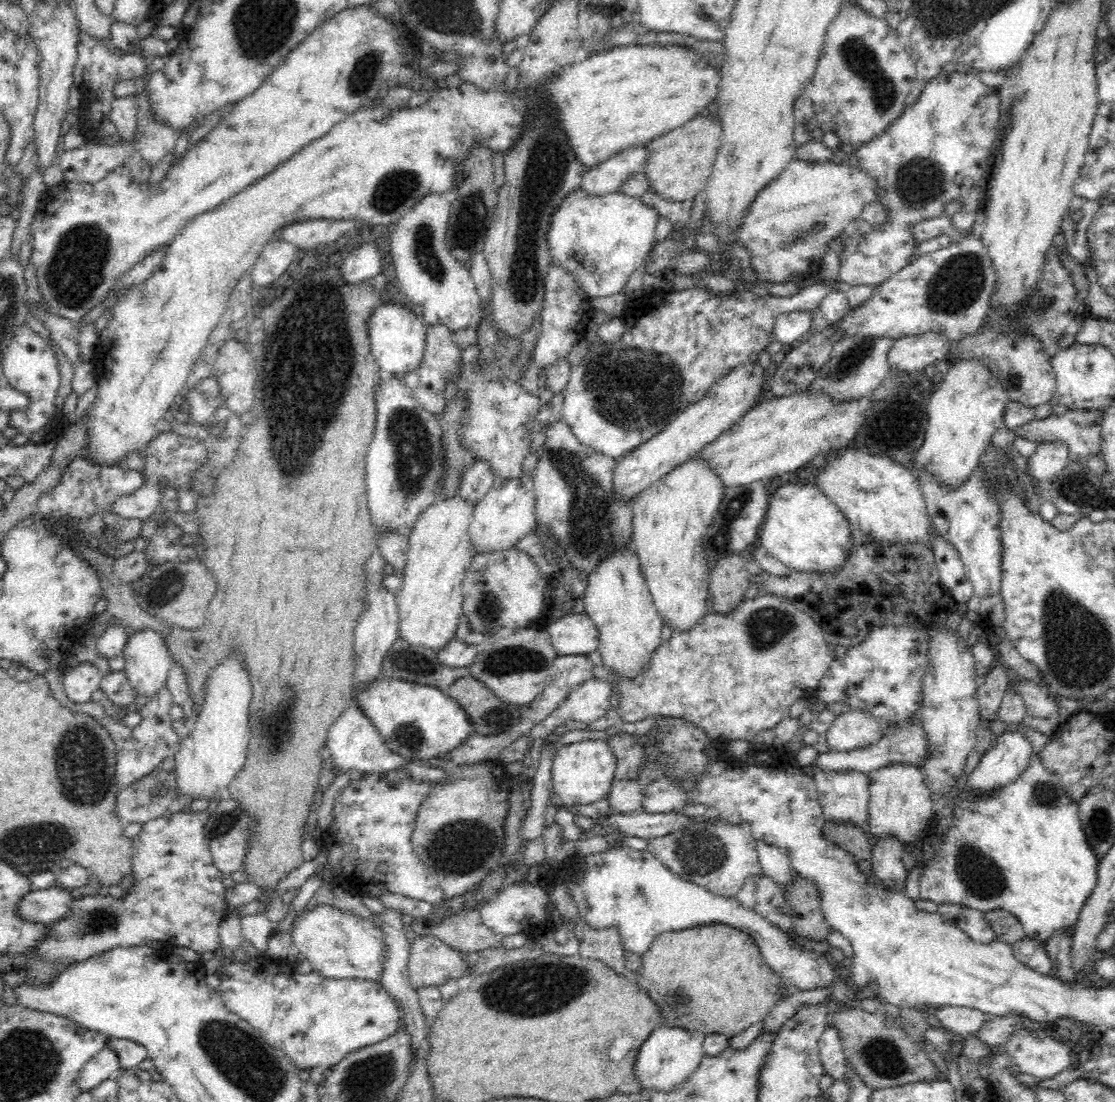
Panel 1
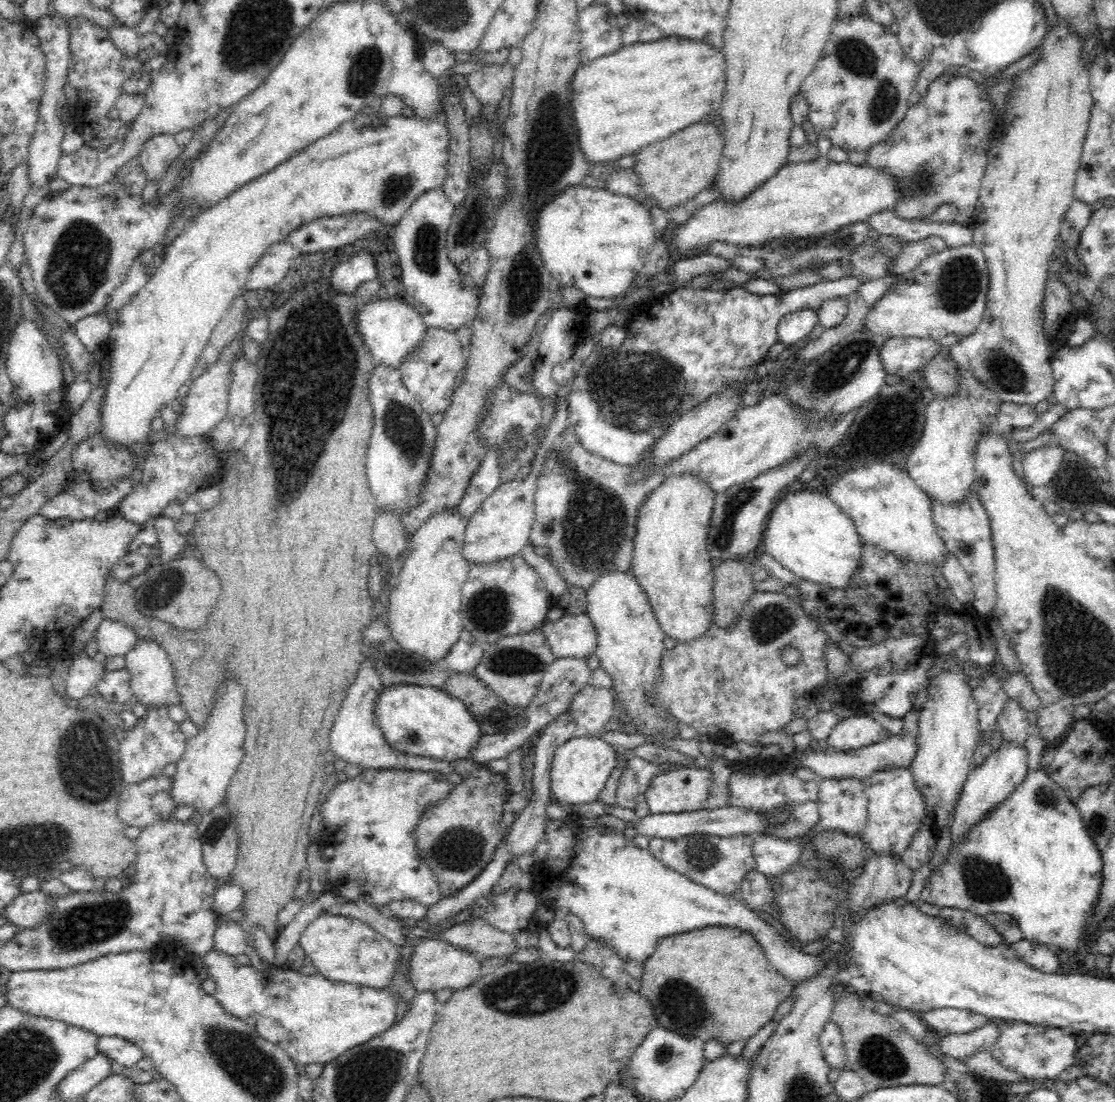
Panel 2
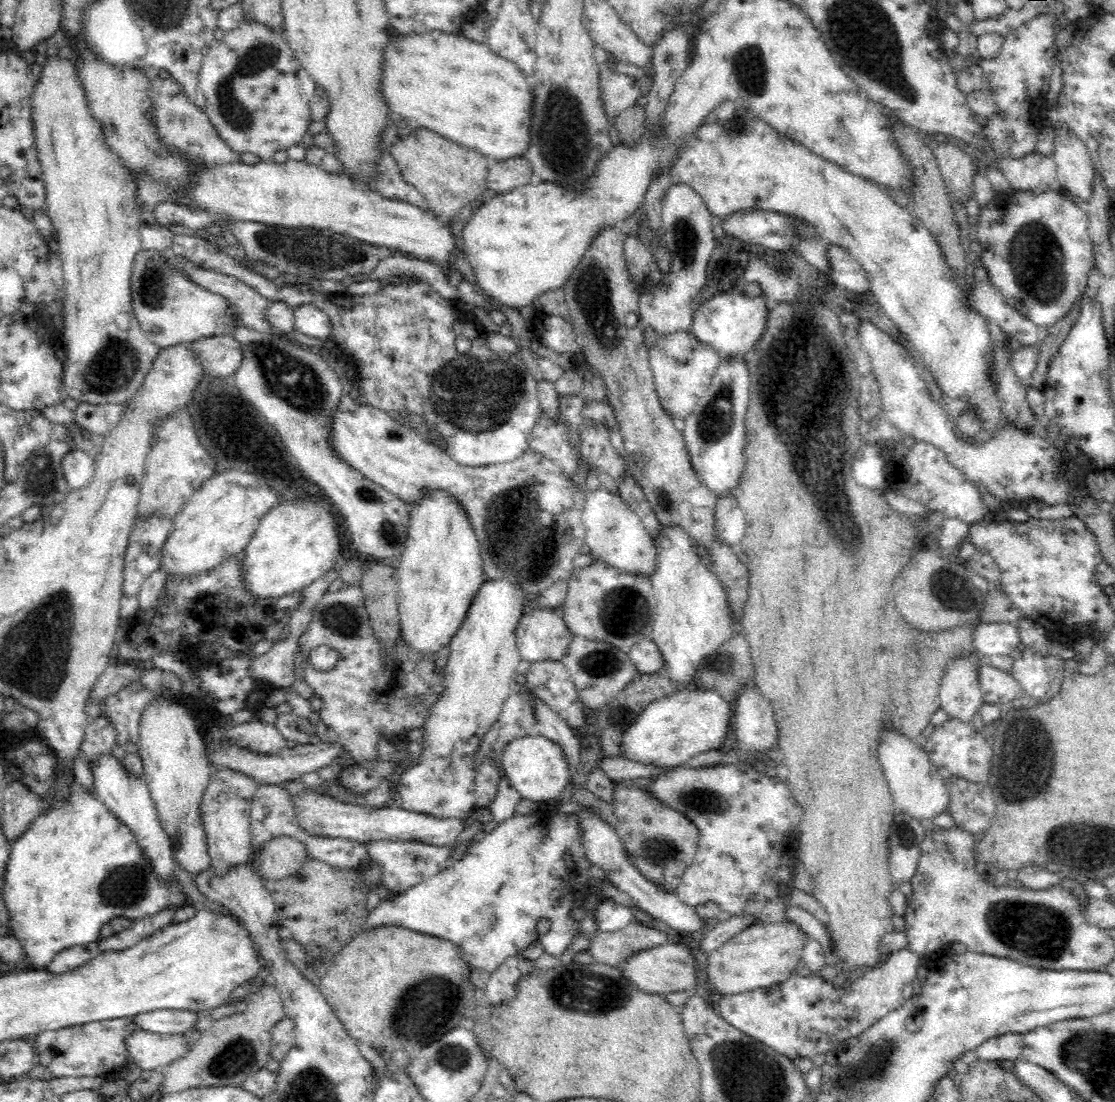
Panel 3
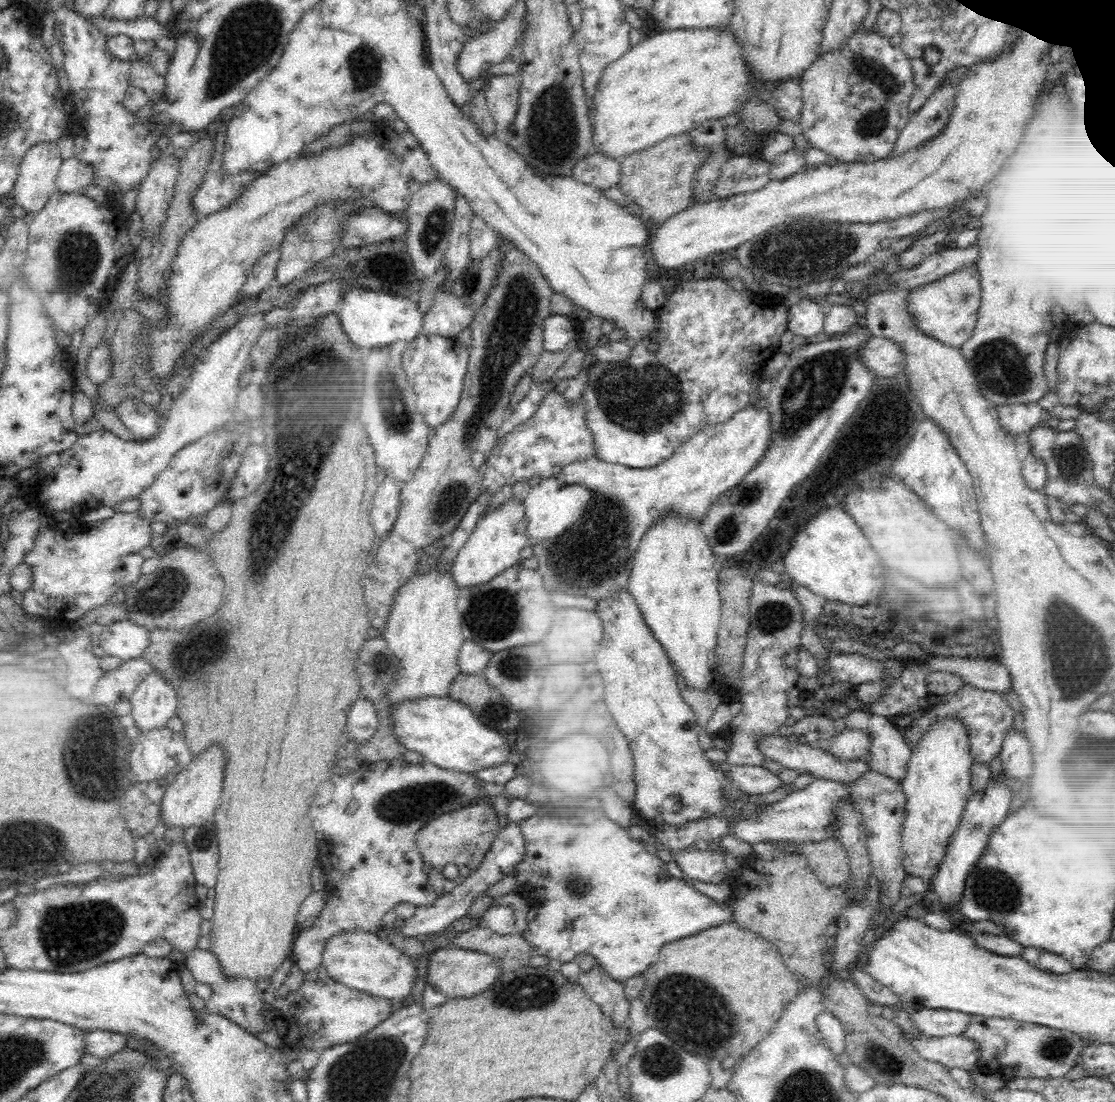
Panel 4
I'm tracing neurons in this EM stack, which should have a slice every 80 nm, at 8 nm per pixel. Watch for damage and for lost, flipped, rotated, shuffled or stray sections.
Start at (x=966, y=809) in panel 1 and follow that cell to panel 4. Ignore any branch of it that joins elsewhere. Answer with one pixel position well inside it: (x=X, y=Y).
(x=1053, y=888)

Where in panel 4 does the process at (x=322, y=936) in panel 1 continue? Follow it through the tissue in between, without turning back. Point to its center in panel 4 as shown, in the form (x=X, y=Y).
(x=365, y=962)

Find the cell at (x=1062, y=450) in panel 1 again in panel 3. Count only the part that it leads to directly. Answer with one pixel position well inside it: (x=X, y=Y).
(x=78, y=466)

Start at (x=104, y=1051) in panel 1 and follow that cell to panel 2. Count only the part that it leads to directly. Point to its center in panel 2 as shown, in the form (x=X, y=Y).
(x=74, y=1087)

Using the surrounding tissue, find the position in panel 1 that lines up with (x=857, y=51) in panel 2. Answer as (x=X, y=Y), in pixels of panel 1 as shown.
(x=857, y=51)

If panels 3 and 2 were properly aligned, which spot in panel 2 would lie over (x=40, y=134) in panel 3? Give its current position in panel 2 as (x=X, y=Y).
(x=1074, y=134)

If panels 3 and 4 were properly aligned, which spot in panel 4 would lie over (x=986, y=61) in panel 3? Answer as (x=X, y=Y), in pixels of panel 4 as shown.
(x=128, y=61)

